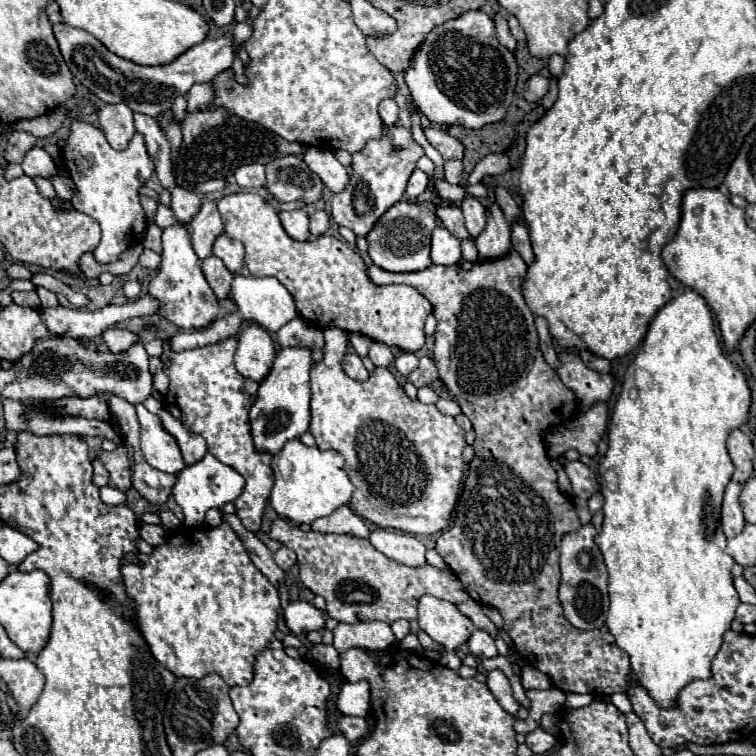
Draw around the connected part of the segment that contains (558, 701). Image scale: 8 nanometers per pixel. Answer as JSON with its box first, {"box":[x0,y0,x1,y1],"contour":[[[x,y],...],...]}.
{"box":[514,688,566,734],"contour":[[[558,688],[550,690],[526,690],[526,696],[530,700],[530,710],[526,720],[516,720],[514,730],[520,734],[528,734],[540,726],[540,718],[544,714],[558,714],[564,708],[566,694]]]}

